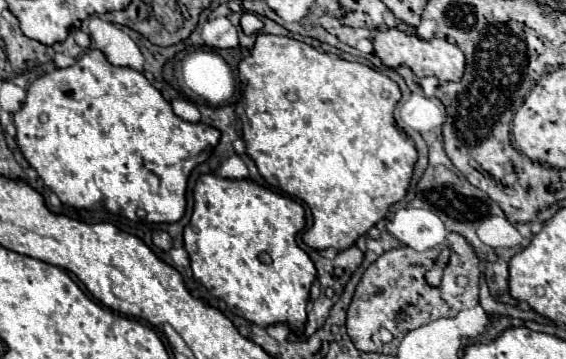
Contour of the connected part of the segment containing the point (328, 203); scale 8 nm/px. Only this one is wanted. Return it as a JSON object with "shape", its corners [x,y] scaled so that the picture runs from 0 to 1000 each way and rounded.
{"shape":[[[458,92],[443,153],[422,170],[422,220],[433,226],[433,259],[429,259],[429,276],[419,287],[415,315],[426,337],[426,370],[429,370],[426,382],[433,393],[436,432],[451,448],[461,493],[475,515],[525,549],[549,582],[553,632],[535,649],[539,682],[546,682],[549,694],[560,694],[560,688],[564,694],[595,694],[595,699],[617,694],[620,682],[627,682],[627,671],[638,655],[645,655],[666,616],[673,616],[684,599],[684,588],[694,565],[701,565],[716,549],[726,487],[730,487],[730,460],[737,448],[737,421],[733,421],[730,393],[716,370],[708,370],[708,359],[701,354],[701,343],[694,331],[694,304],[698,304],[701,281],[708,276],[708,253],[705,253],[701,231],[694,231],[687,214],[673,209],[670,198],[663,198],[641,175],[620,175],[620,170],[610,170],[599,159],[581,159],[578,148],[567,148],[557,131],[532,120],[532,114],[521,114],[514,103],[489,103],[489,97]]]}

